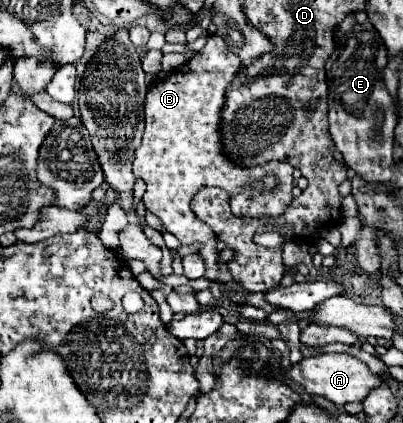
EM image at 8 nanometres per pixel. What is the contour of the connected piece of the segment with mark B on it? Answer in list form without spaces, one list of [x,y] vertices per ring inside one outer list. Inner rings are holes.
[[[209,36],[207,44],[199,52],[199,56],[187,60],[181,68],[171,72],[169,76],[157,78],[145,98],[145,132],[143,142],[135,150],[133,174],[143,178],[147,184],[147,192],[143,196],[147,210],[151,210],[181,244],[199,242],[199,254],[205,258],[207,280],[223,280],[239,294],[231,294],[229,298],[241,302],[241,286],[231,280],[231,274],[225,266],[217,266],[217,250],[215,250],[215,234],[207,228],[189,208],[189,202],[197,188],[217,186],[231,194],[231,206],[241,216],[265,218],[265,216],[281,216],[293,200],[293,172],[295,168],[287,162],[271,162],[255,168],[241,168],[231,164],[219,144],[219,112],[225,98],[225,88],[233,80],[235,72],[239,72],[241,60],[233,52],[227,50],[221,36]],[[265,176],[273,176],[277,180],[275,190],[249,190],[249,184],[261,182]]]

